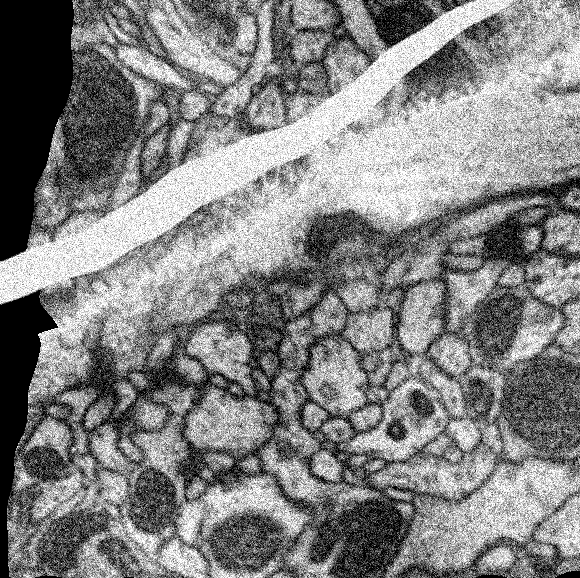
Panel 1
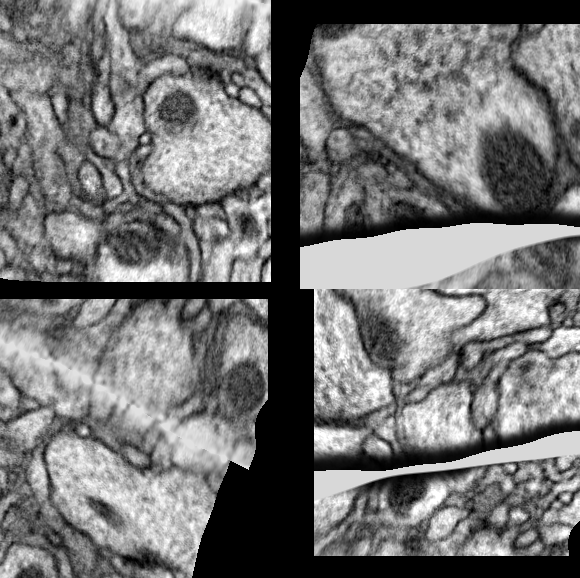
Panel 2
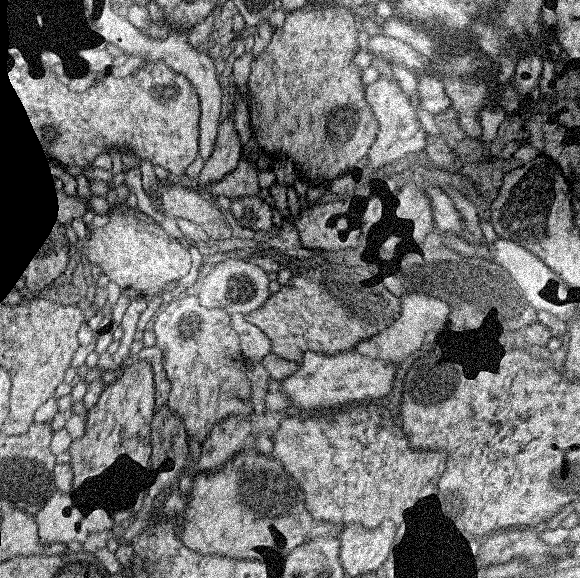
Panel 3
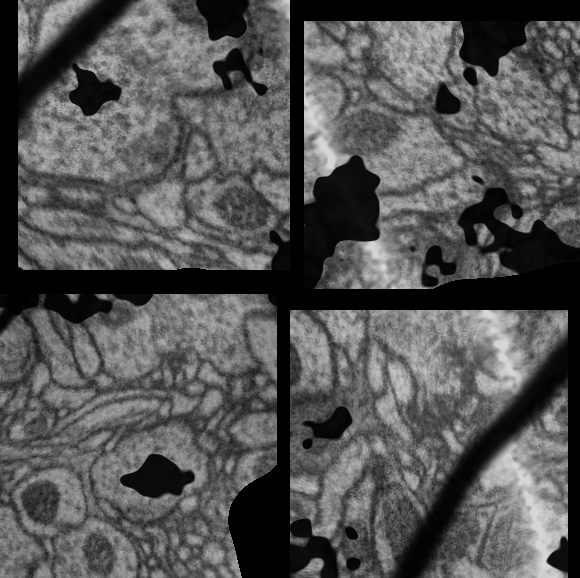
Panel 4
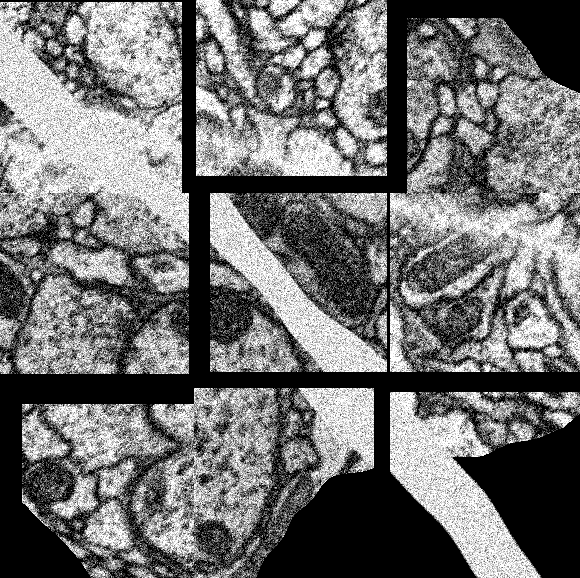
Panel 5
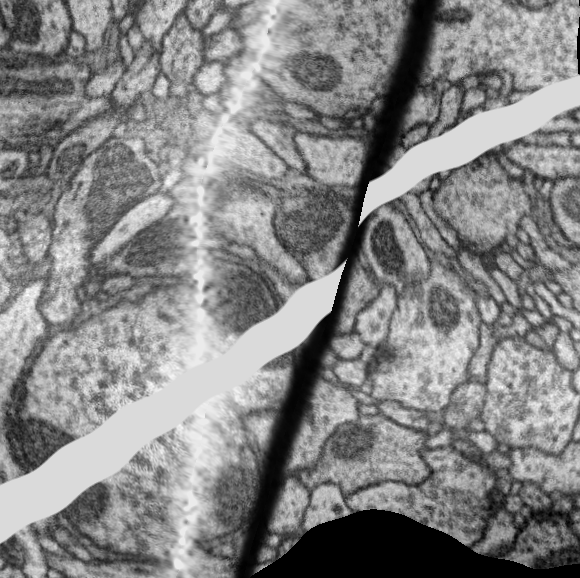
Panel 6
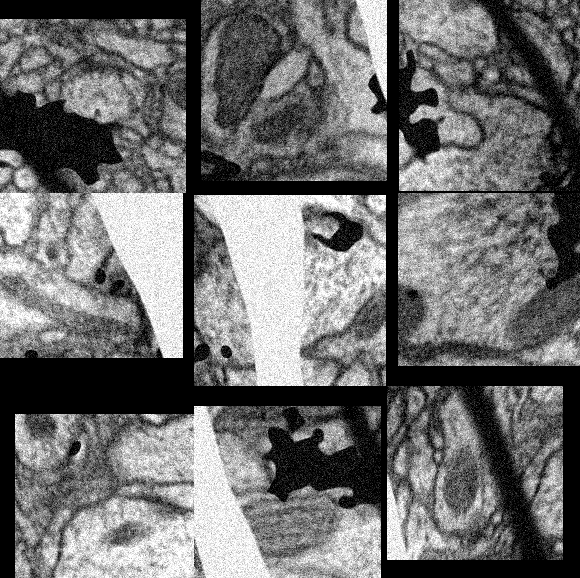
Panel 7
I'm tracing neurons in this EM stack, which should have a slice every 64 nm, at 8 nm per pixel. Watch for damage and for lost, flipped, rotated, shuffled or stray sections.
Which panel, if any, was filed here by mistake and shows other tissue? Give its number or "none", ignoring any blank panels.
1

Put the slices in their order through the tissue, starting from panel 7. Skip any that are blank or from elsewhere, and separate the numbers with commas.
7, 2, 6, 3, 4, 5

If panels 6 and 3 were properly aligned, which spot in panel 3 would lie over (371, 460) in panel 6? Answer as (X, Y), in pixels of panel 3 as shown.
(250, 527)

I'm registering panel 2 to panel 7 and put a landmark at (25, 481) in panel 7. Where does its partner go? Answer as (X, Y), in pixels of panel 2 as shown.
(13, 531)

